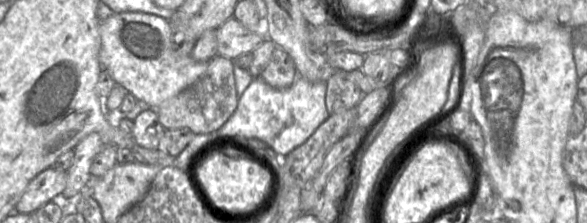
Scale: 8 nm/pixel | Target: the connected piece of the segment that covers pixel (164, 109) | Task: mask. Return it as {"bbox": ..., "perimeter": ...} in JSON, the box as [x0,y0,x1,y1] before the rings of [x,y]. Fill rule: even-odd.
{"bbox":[155,56,239,134],"perimeter":[[[215,56],[209,61],[208,69],[204,75],[198,79],[192,86],[188,87],[177,96],[162,103],[155,110],[162,126],[167,129],[188,128],[194,134],[207,134],[214,132],[221,128],[233,115],[239,102],[239,97],[236,90],[234,77],[234,63],[233,60]]]}

